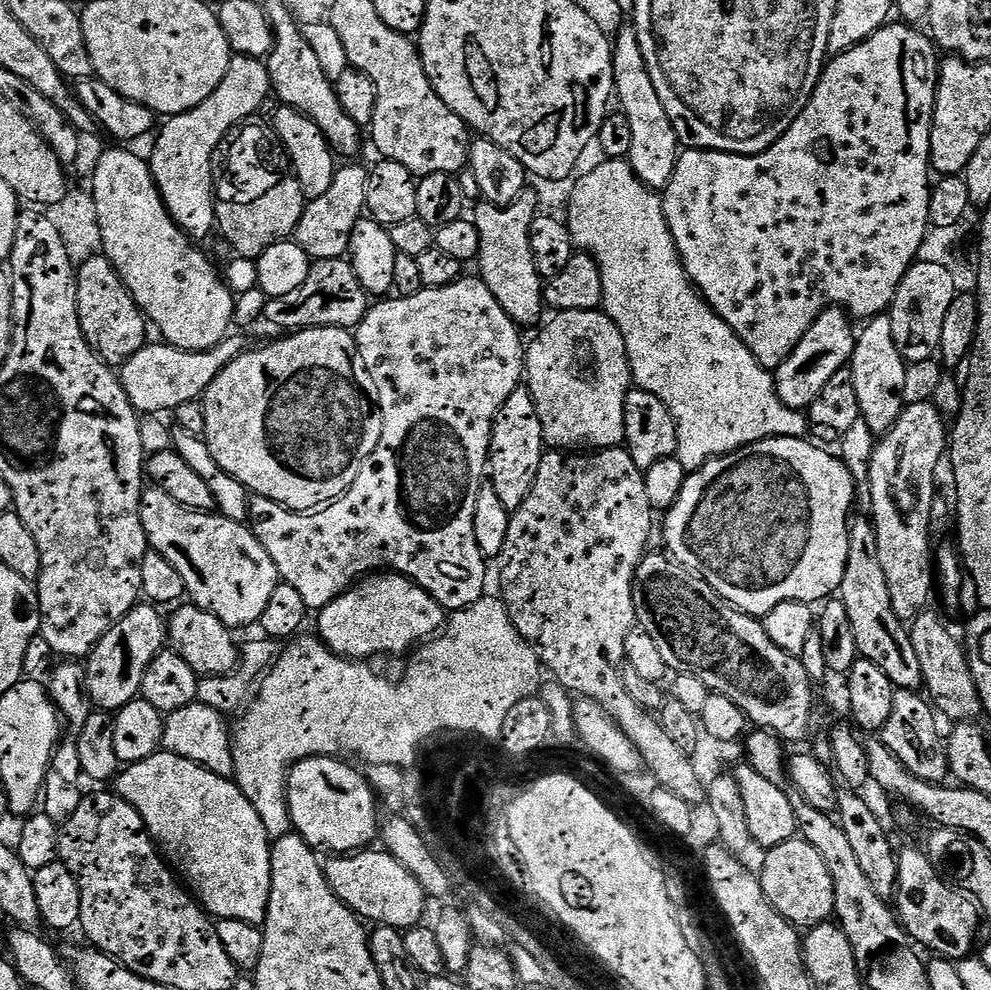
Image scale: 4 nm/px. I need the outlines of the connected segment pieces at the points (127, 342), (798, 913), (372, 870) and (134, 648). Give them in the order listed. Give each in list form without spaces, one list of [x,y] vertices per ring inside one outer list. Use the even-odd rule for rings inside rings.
[[[103,254],[90,258],[79,265],[78,277],[79,295],[83,297],[80,304],[80,324],[84,328],[84,337],[105,362],[131,359],[149,343],[150,324],[111,260]]]
[[[793,838],[776,848],[767,849],[766,856],[768,857],[764,860],[764,869],[759,869],[758,875],[765,896],[782,918],[800,930],[811,930],[819,924],[829,923],[836,910],[836,888],[823,854],[803,838]]]
[[[361,850],[355,854],[344,854],[327,861],[326,871],[332,889],[344,904],[347,904],[357,916],[373,925],[397,930],[415,928],[421,923],[424,911],[430,903],[430,896],[418,878],[385,850],[372,852]]]
[[[141,602],[131,608],[87,657],[88,691],[97,709],[105,708],[112,714],[141,695],[146,670],[156,655],[166,648],[166,620],[155,611],[159,612],[148,602]]]

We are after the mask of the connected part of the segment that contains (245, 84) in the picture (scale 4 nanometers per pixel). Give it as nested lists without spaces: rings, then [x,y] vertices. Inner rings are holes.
[[[237,55],[231,66],[228,67],[226,78],[218,86],[218,90],[214,90],[214,94],[210,94],[210,98],[206,98],[206,102],[202,102],[197,108],[191,108],[180,116],[171,117],[166,123],[168,125],[162,130],[159,129],[158,135],[160,134],[160,137],[156,140],[156,153],[150,156],[150,167],[153,176],[156,177],[156,187],[160,189],[160,195],[164,197],[164,204],[176,221],[182,222],[188,217],[188,200],[213,202],[214,168],[212,172],[212,155],[215,154],[216,147],[223,142],[224,135],[228,131],[231,133],[241,122],[255,117],[252,115],[263,106],[264,99],[270,96],[271,92],[272,78],[268,74],[267,63],[254,56]]]

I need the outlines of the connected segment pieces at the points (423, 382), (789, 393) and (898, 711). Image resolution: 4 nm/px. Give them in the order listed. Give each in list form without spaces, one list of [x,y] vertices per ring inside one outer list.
[[[472,275],[473,277],[467,276],[455,280],[450,286],[421,287],[420,292],[414,293],[413,296],[404,296],[401,300],[381,299],[369,307],[364,321],[361,322],[359,328],[355,329],[356,344],[366,362],[366,370],[370,370],[370,378],[374,378],[374,382],[378,386],[380,409],[384,415],[384,429],[376,452],[370,454],[370,458],[366,458],[360,471],[360,478],[354,482],[352,489],[344,493],[339,500],[309,513],[291,512],[286,506],[282,506],[265,496],[253,495],[251,497],[249,506],[250,527],[255,532],[258,542],[262,542],[266,554],[270,554],[270,558],[274,558],[280,571],[281,581],[294,587],[302,594],[307,609],[319,610],[323,608],[326,603],[324,592],[332,592],[328,594],[347,592],[361,578],[367,577],[369,574],[379,573],[381,570],[391,570],[400,573],[401,576],[409,576],[411,580],[429,590],[437,590],[436,588],[442,587],[443,584],[448,584],[446,608],[449,613],[458,612],[461,608],[468,608],[484,599],[486,595],[484,587],[488,584],[489,561],[480,548],[474,530],[474,522],[476,521],[480,489],[485,487],[486,477],[490,472],[492,426],[504,403],[516,392],[517,388],[521,387],[522,381],[525,379],[526,344],[525,341],[520,341],[521,329],[508,317],[506,310],[502,310],[502,306],[496,301],[494,294],[490,294],[484,281],[475,275]]]
[[[835,306],[825,308],[798,347],[775,369],[776,393],[788,408],[796,411],[808,410],[821,396],[830,380],[851,363],[857,337],[856,329],[851,323],[853,321],[844,309]]]
[[[897,691],[894,710],[890,714],[890,722],[886,722],[882,739],[885,746],[902,762],[906,771],[931,784],[942,784],[950,776],[948,750],[945,737],[940,737],[935,715],[937,713],[933,705],[919,691]]]

